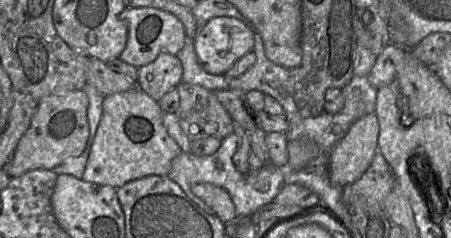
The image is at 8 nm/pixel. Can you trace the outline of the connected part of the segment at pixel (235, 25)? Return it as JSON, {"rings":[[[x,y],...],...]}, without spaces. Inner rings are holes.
{"rings":[[[215,17],[198,30],[194,50],[209,74],[224,75],[239,59],[253,50],[251,25],[233,17]]]}

